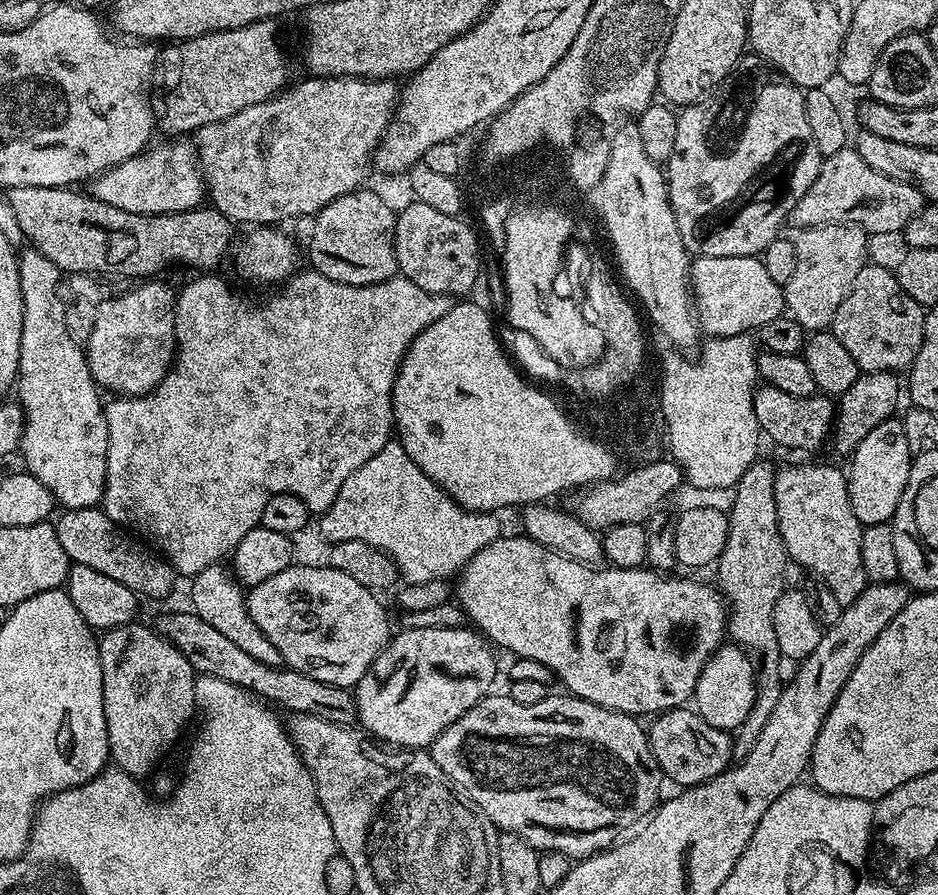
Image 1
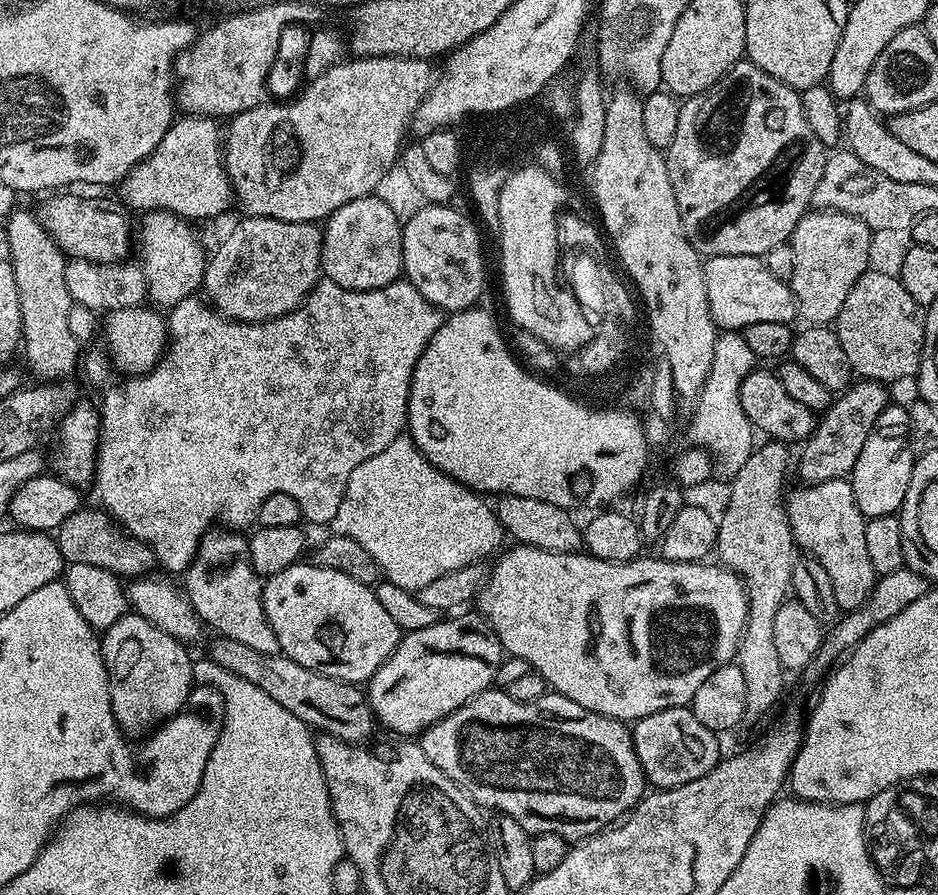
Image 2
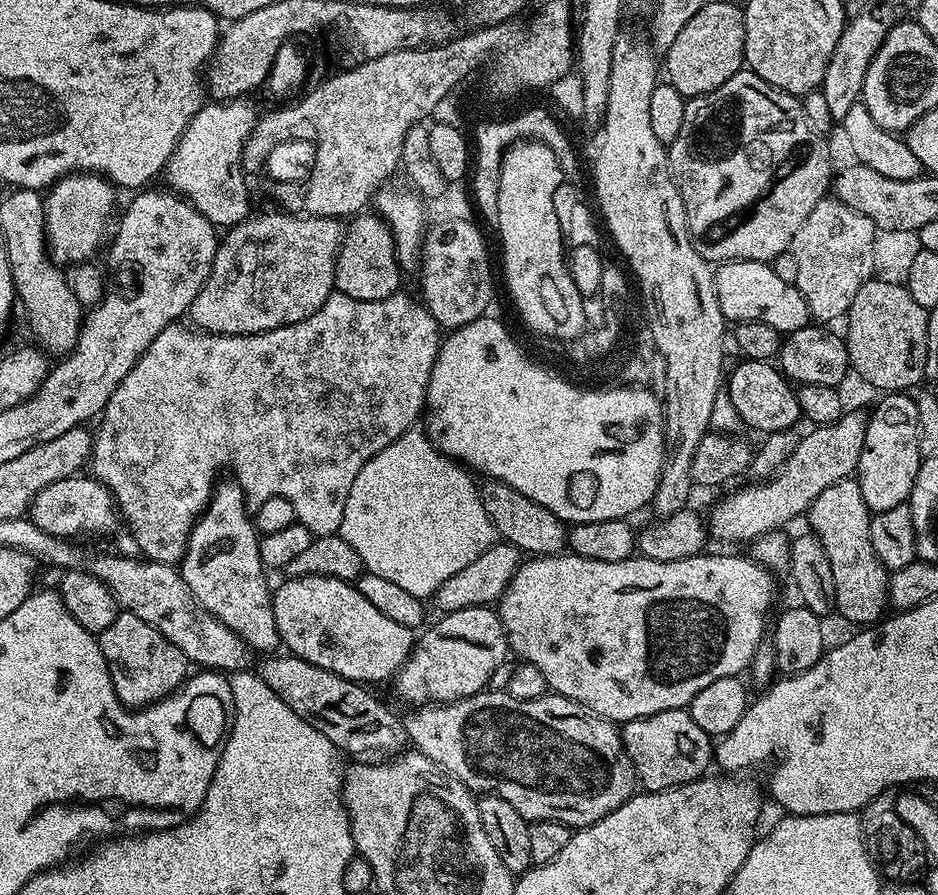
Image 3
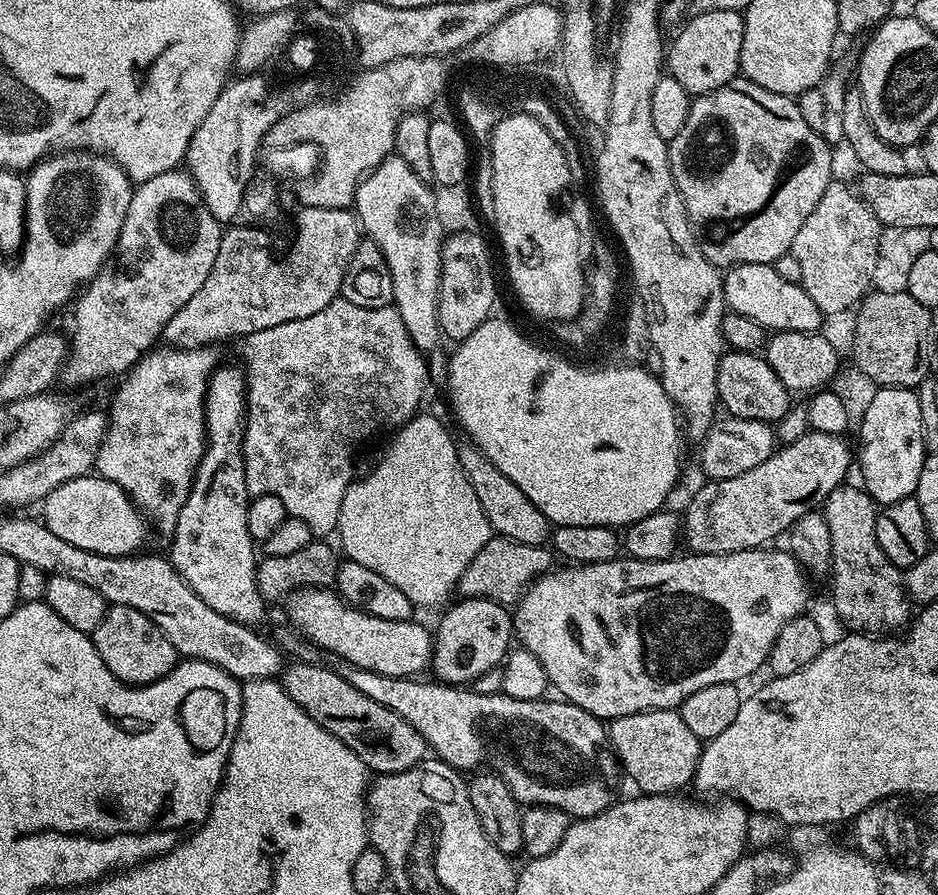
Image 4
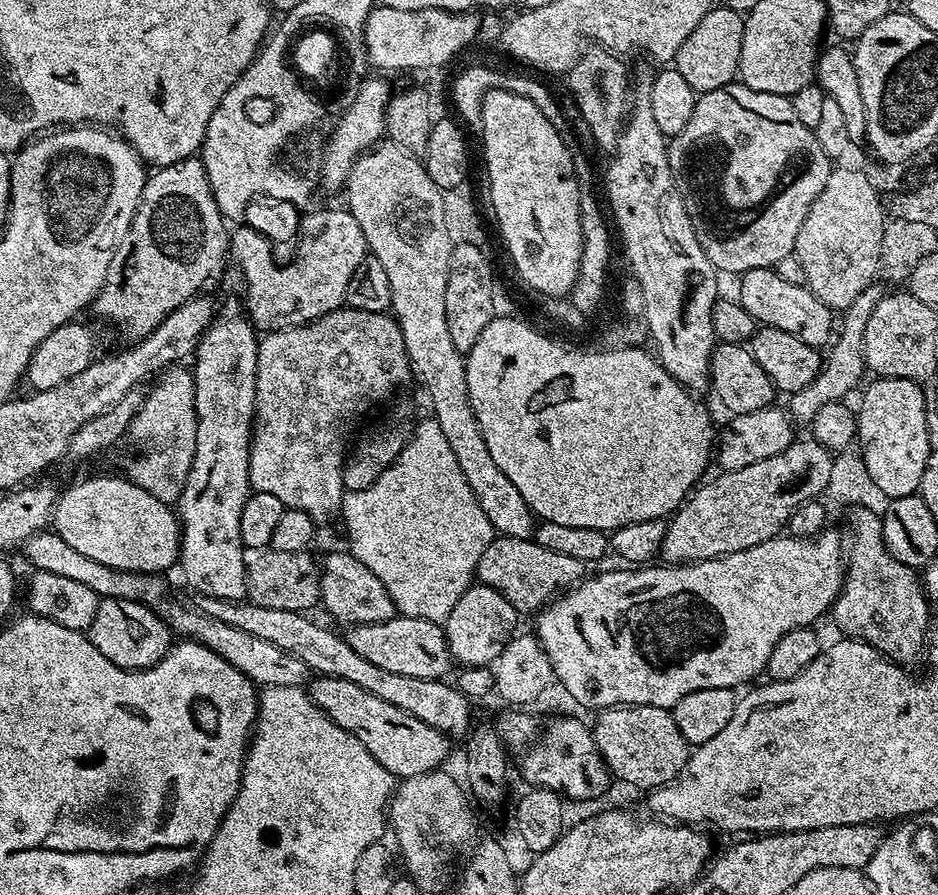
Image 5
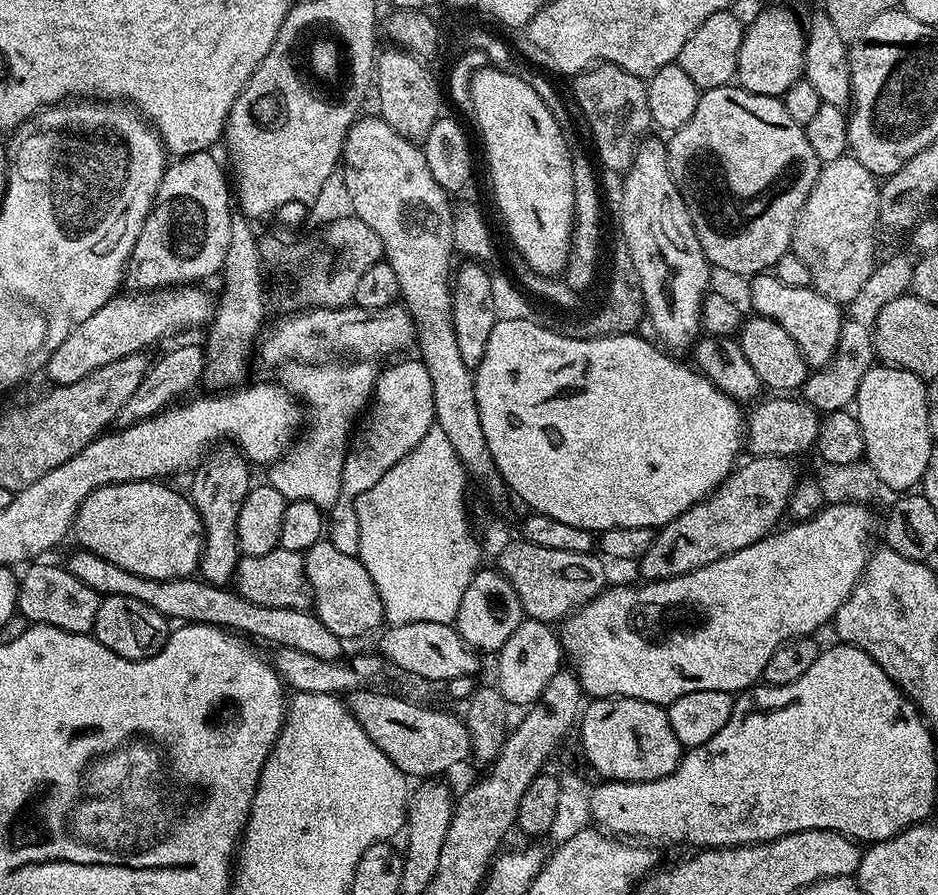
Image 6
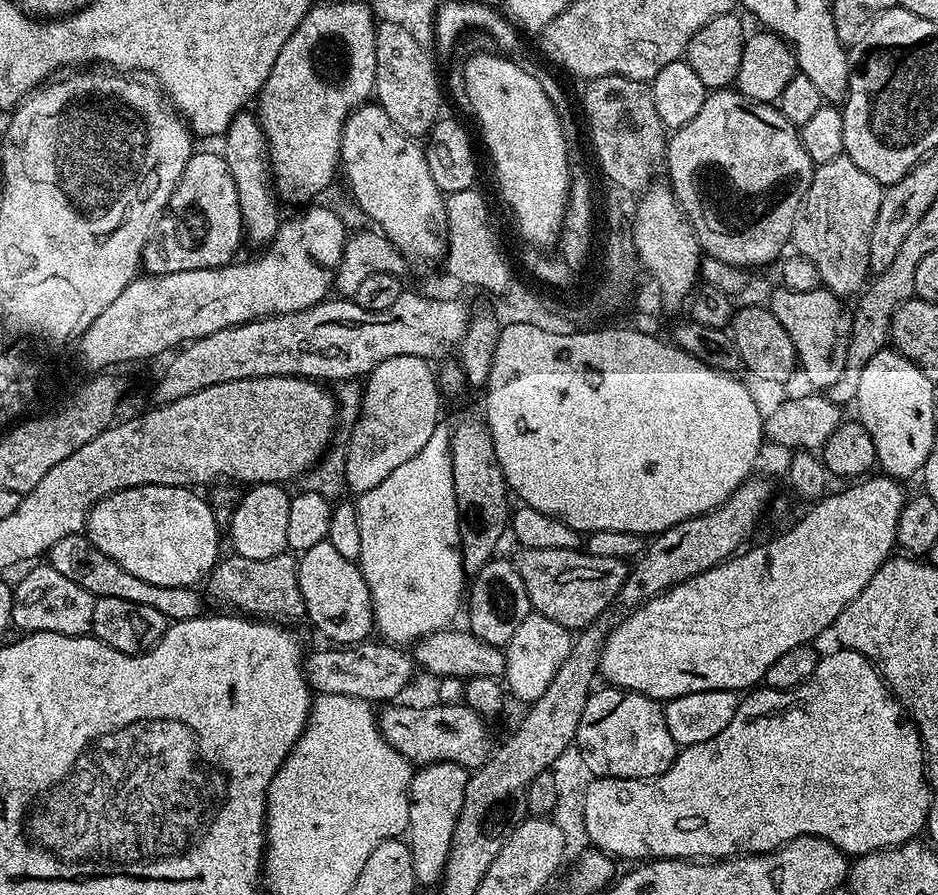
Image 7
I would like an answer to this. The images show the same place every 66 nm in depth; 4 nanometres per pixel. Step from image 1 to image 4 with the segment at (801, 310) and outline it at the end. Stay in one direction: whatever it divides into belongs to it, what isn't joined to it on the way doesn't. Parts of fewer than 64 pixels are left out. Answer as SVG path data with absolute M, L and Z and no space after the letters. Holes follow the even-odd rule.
M833 182L826 186L818 206L810 210L810 218L802 222L802 230L792 243L791 256L798 258L802 269L800 284L810 294L814 306L825 317L855 309L873 287L874 264L882 225L870 206L855 191Z

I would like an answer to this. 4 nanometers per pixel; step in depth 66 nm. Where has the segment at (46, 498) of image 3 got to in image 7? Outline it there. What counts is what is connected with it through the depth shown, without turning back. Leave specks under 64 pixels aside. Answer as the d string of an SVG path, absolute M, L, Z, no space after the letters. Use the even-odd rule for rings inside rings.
M147 484L137 488L118 490L106 498L102 498L90 510L86 525L87 538L94 546L98 546L98 550L102 550L102 554L106 554L106 558L114 558L114 562L118 562L118 566L122 566L122 570L130 570L130 574L134 574L134 578L142 578L142 582L154 582L154 586L186 586L187 588L199 585L199 580L201 583L221 559L220 532L222 536L222 524L221 521L217 520L211 503L205 497L203 500L196 492L199 491L193 490L188 486L177 486L174 484Z

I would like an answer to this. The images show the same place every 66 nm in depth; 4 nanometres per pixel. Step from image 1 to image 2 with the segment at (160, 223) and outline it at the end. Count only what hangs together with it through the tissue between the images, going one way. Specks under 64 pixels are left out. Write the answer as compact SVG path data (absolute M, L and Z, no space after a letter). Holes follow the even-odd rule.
M52 194L38 208L40 225L59 246L65 257L73 260L86 259L102 264L116 264L129 259L128 251L134 248L134 224L128 221L127 211L107 208L96 200L83 200L80 196ZM52 196L52 197L51 197Z

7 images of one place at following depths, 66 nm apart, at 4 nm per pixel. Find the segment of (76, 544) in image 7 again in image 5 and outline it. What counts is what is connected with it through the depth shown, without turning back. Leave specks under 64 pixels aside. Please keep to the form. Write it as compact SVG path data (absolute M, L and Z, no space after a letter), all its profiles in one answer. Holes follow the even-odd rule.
M197 595L195 607L210 618L218 618L218 622L226 622L226 626L234 626L238 630L246 630L246 634L254 634L254 638L262 638L278 650L286 650L286 654L294 654L294 658L302 658L308 668L321 676L346 678L346 682L354 682L354 686L362 686L362 690L370 690L370 694L378 694L378 698L386 698L398 710L406 710L406 714L414 714L426 726L434 726L439 732L449 737L463 737L469 731L472 720L472 708L467 696L461 694L455 686L444 680L427 680L426 678L406 678L406 674L393 674L391 670L382 670L374 666L374 662L366 662L358 650L350 647L347 639L336 632L331 632L324 624L315 624L311 615L294 610L273 610L267 606L258 606L243 600L223 600L213 596Z

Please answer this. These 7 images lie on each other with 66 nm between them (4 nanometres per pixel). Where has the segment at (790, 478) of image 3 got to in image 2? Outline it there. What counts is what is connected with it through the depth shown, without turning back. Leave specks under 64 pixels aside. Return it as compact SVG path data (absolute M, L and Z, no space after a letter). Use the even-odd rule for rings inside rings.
M860 378L833 399L823 413L824 421L813 427L812 435L802 444L800 476L805 485L838 480L851 473L854 462L858 462L858 454L862 454L862 446L866 446L866 438L870 438L870 430L874 430L882 410L890 403L888 392L878 380Z

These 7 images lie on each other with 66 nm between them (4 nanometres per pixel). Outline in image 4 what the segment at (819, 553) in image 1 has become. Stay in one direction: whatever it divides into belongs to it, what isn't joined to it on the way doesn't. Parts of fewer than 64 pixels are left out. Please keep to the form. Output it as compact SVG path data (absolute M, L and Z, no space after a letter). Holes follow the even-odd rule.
M848 487L834 489L822 505L832 547L832 608L848 627L845 629L853 633L877 638L899 633L914 612L904 590L904 577L901 569L896 568L886 554L882 554L882 546L878 546L876 501L863 487Z

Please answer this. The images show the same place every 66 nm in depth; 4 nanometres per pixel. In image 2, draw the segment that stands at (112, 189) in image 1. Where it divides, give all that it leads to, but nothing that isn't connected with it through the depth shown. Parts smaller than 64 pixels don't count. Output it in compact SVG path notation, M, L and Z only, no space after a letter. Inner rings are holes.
M181 115L166 130L162 142L153 150L146 159L131 171L126 179L120 181L118 191L120 196L129 204L129 209L137 208L137 213L161 210L173 212L182 216L189 222L196 220L212 220L220 216L228 207L233 207L234 193L232 184L224 170L224 149L222 147L222 128L210 116Z

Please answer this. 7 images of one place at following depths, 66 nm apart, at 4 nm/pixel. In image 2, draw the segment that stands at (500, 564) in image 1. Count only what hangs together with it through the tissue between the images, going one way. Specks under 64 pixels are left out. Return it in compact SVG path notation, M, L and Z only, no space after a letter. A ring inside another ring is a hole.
M516 544L512 546L509 552L501 551L499 553L500 561L497 562L493 568L487 573L484 586L478 593L478 608L479 615L483 616L488 622L489 628L491 628L493 634L500 639L501 649L508 656L517 656L522 658L528 664L529 669L533 672L537 672L541 678L543 678L545 685L555 695L565 696L570 698L570 702L578 702L578 706L586 706L586 710L594 710L598 714L603 716L609 716L615 720L623 720L625 722L635 722L640 720L644 716L654 714L658 710L666 710L667 708L682 708L691 705L694 694L698 694L698 686L702 686L702 682L706 682L706 678L710 678L710 674L714 674L714 670L718 670L722 666L733 663L737 659L740 650L740 640L744 636L744 627L748 621L748 591L744 588L744 581L740 577L735 576L729 568L725 568L716 562L701 562L698 564L691 564L690 562L670 562L663 558L655 558L656 560L644 560L645 558L637 558L634 560L627 560L626 562L606 562L600 560L596 556L590 556L583 551L579 552L547 552L546 550L538 550L534 546L526 546L525 544Z

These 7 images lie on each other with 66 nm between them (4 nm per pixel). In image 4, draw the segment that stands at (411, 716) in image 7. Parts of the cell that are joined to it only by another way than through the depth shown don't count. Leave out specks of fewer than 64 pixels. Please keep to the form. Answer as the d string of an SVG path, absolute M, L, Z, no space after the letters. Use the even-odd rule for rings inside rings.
M292 662L283 669L282 683L286 694L322 726L322 730L330 730L334 738L346 742L358 758L368 767L369 773L401 772L416 767L425 759L426 745L422 734L406 722L394 710L382 706L382 702L374 702L374 698L366 698L362 690L350 686L346 678L337 674L335 667L323 668L323 663L305 664Z

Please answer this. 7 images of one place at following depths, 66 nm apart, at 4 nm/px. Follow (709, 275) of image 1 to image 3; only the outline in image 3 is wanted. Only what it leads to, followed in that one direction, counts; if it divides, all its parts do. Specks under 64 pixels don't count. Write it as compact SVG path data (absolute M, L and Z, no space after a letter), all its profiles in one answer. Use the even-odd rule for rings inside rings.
M725 260L715 269L718 306L725 321L766 322L781 334L787 334L805 327L810 317L806 298L797 290L795 284L782 282L774 274L771 263L762 260Z

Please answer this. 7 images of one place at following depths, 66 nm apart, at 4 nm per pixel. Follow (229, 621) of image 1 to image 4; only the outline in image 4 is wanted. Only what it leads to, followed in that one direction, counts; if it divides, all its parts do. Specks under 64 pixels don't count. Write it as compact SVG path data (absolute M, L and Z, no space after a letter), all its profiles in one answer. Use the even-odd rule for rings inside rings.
M239 363L224 364L208 377L208 389L204 395L204 453L192 475L192 489L178 513L176 528L170 534L172 553L170 559L176 572L187 582L190 590L226 618L239 624L260 626L264 620L266 601L258 590L256 581L257 545L250 530L246 530L248 513L248 487L244 465L244 418L246 415L246 373Z

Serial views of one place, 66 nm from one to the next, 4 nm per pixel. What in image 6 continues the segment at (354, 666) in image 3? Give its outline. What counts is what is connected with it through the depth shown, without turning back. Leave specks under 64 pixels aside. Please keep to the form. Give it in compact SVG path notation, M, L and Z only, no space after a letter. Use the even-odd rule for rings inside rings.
M434 622L394 624L385 627L383 632L384 637L381 638L380 649L378 649L379 655L391 667L393 664L394 667L401 668L402 671L409 672L420 680L447 682L450 678L476 676L479 673L481 657L477 649L471 648L452 624Z

